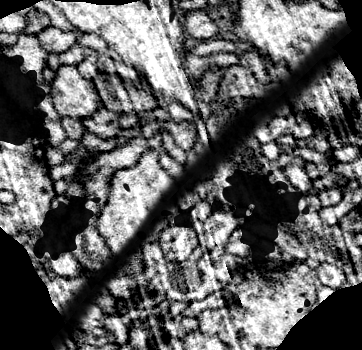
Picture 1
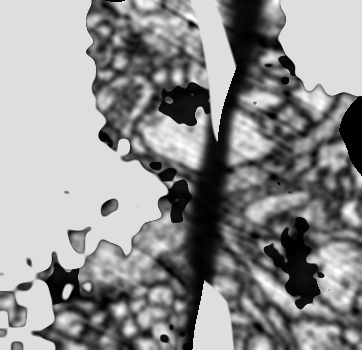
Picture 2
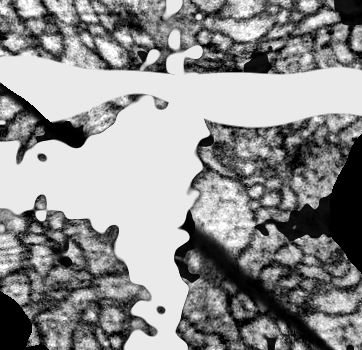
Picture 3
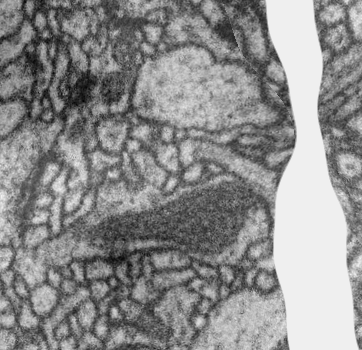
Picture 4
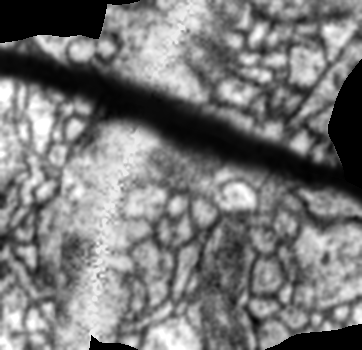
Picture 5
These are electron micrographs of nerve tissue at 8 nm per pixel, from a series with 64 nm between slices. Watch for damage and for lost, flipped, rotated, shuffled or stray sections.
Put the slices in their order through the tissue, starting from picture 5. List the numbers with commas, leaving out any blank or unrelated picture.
5, 2, 3, 4, 1

